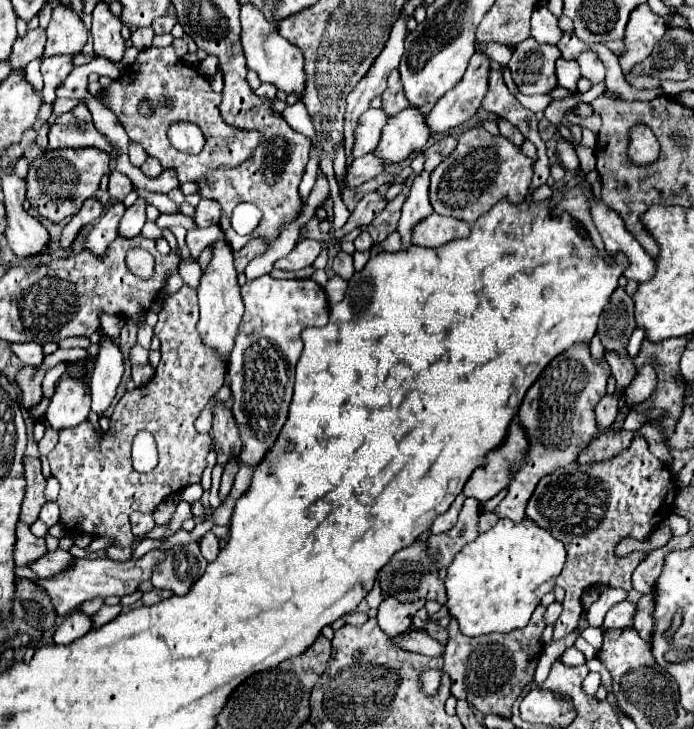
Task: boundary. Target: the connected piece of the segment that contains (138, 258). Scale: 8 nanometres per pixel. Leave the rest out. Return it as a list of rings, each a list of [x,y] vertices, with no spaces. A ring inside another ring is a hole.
[[[130,249],[126,255],[126,263],[132,269],[132,273],[142,279],[148,279],[154,271],[154,257],[142,249]]]

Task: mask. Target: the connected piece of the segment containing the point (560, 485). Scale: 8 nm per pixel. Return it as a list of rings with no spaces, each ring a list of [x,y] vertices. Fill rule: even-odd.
[[[636,437],[626,451],[612,459],[586,465],[574,461],[538,481],[528,501],[526,515],[548,529],[556,539],[564,541],[568,549],[568,561],[556,581],[556,585],[566,591],[566,597],[562,601],[564,611],[554,625],[554,639],[562,639],[576,629],[582,611],[580,597],[596,581],[602,581],[608,587],[632,589],[632,571],[646,553],[634,551],[626,557],[616,557],[614,545],[626,535],[646,539],[650,531],[672,513],[674,497],[676,481],[672,473],[650,453],[648,443],[642,437]]]

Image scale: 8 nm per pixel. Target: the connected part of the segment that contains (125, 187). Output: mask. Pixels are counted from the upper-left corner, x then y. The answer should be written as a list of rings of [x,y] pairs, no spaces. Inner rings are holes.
[[[112,171],[110,173],[110,185],[108,185],[108,193],[114,197],[114,199],[122,199],[122,197],[126,197],[130,191],[132,191],[132,181],[126,177],[126,175],[122,175],[120,171]]]

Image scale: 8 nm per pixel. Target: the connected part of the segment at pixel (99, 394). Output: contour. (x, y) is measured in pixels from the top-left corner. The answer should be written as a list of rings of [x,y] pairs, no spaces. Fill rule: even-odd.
[[[102,335],[100,345],[102,347],[96,357],[98,361],[92,371],[92,381],[90,381],[92,411],[98,415],[102,415],[110,407],[116,395],[116,387],[124,373],[124,359],[122,359],[120,349],[106,335]]]

